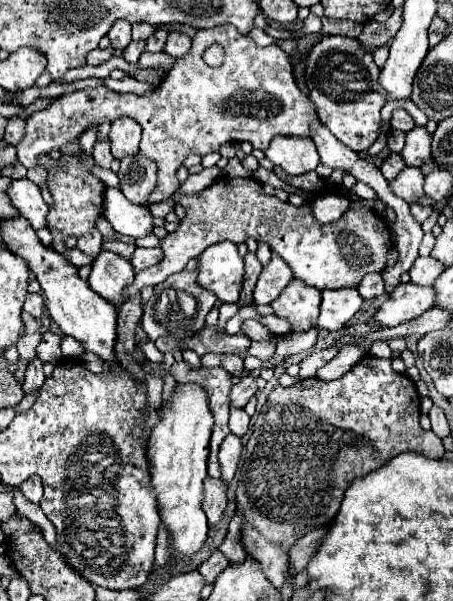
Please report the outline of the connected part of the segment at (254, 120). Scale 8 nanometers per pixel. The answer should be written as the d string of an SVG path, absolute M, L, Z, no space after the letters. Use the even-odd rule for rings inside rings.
M221 25L199 29L189 53L173 65L149 95L115 93L101 85L53 99L49 107L27 117L27 135L23 143L17 145L17 157L27 169L37 167L41 155L49 155L53 149L77 141L83 131L119 117L131 117L143 127L141 153L157 165L157 187L149 203L159 203L167 201L179 189L175 173L187 155L219 151L227 141L249 141L253 149L265 151L275 135L309 137L311 121L317 119L317 111L311 99L297 87L293 65L285 51L277 45L259 47L235 27ZM213 43L225 49L225 63L217 69L201 59L203 51Z

